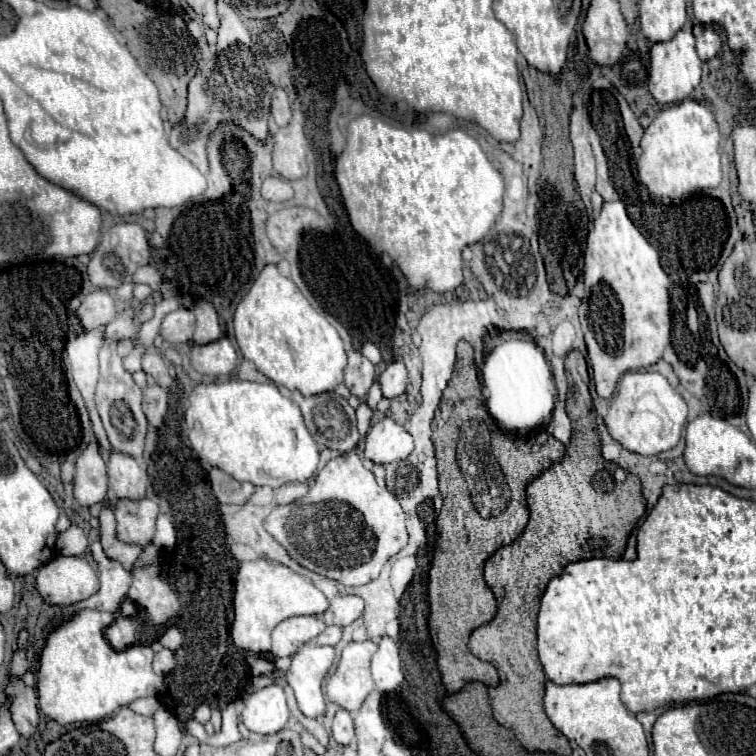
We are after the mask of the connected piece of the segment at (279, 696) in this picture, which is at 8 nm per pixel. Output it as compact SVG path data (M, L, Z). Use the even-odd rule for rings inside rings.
M271 684L263 690L251 692L243 698L243 724L257 734L277 734L289 720L289 708L285 692Z

